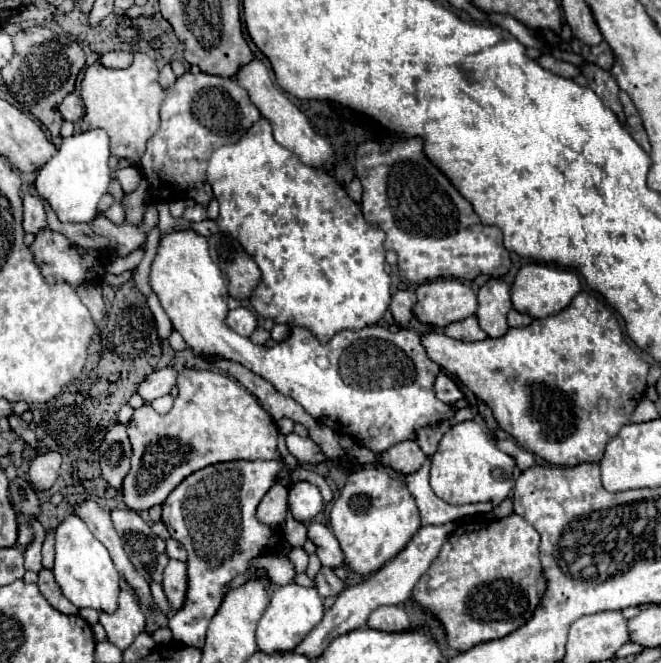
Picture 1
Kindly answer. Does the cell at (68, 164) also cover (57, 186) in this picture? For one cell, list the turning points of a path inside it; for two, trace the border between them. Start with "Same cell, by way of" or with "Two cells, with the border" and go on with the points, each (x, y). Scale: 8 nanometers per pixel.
Same cell, by way of (60, 188)

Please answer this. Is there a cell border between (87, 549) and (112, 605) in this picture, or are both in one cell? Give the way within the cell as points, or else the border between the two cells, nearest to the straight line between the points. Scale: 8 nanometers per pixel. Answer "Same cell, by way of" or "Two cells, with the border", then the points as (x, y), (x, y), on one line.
Same cell, by way of (97, 591)

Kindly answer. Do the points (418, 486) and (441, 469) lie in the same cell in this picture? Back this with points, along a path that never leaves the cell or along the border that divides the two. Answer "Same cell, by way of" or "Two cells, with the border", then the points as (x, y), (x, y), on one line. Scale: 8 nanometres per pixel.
Two cells, with the border (432, 457), (429, 482), (434, 493), (442, 501), (446, 501), (450, 505), (490, 502), (495, 506)

